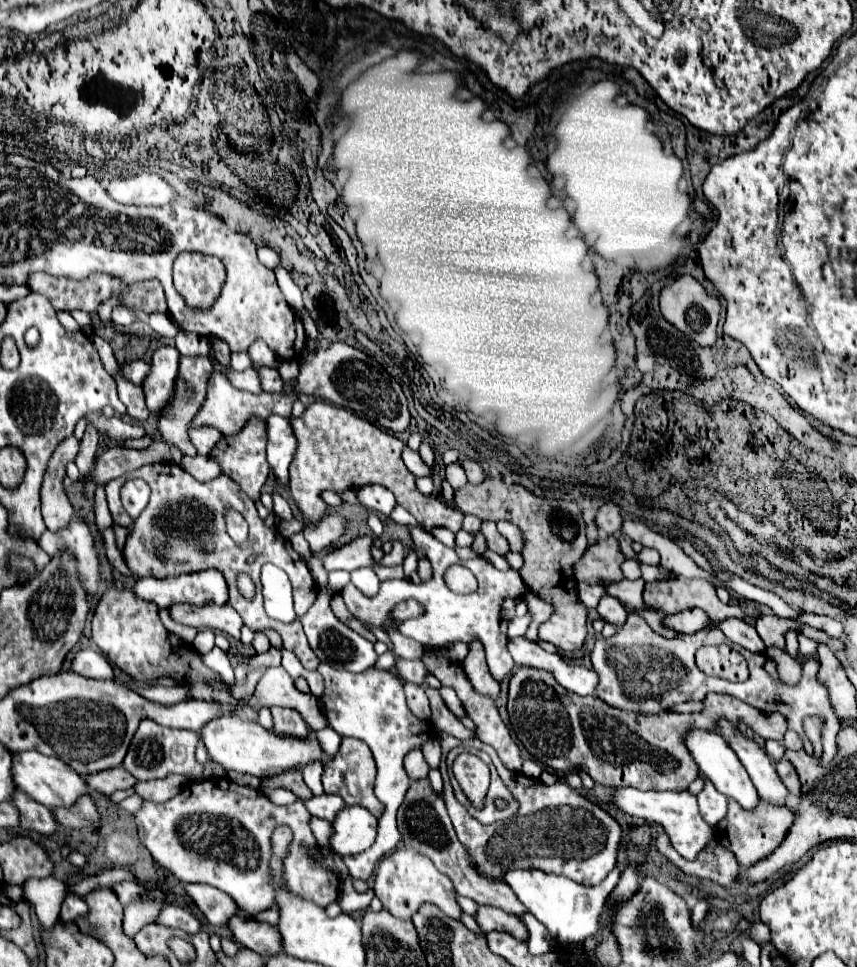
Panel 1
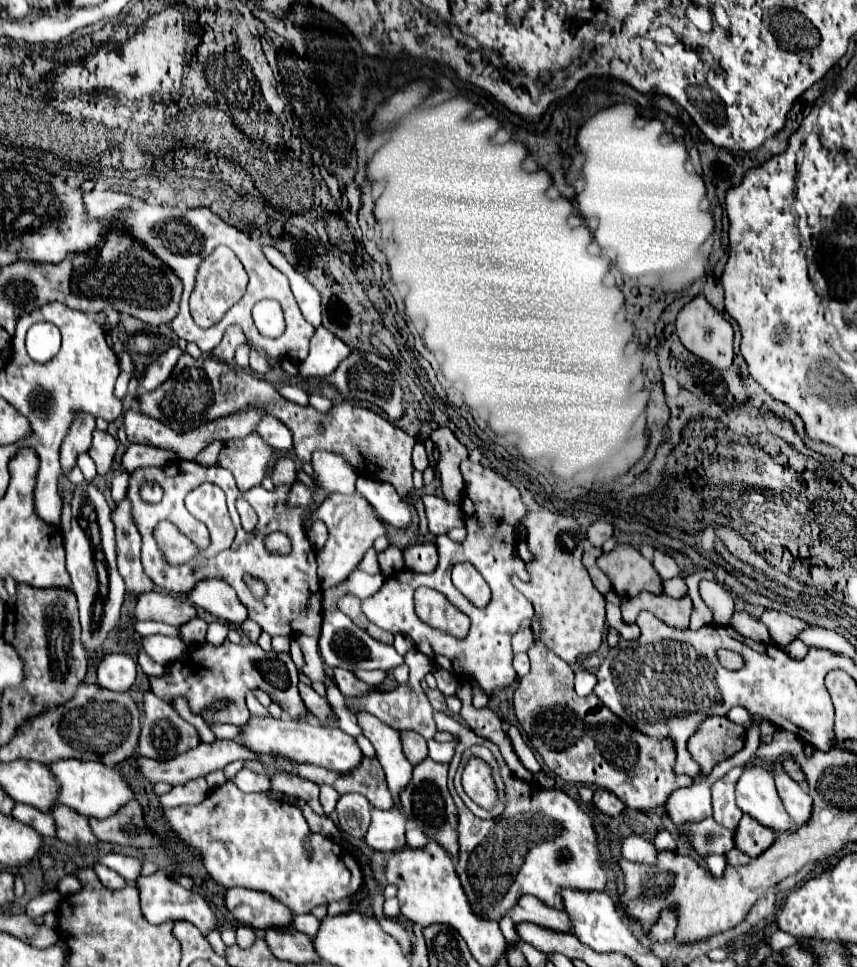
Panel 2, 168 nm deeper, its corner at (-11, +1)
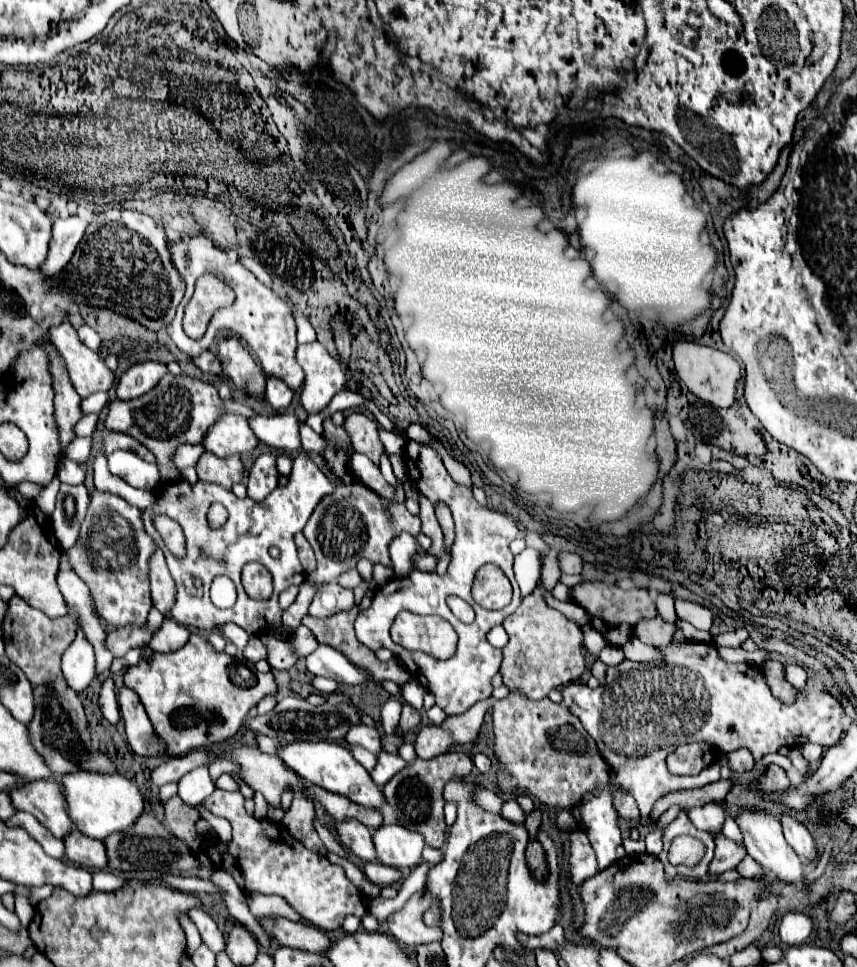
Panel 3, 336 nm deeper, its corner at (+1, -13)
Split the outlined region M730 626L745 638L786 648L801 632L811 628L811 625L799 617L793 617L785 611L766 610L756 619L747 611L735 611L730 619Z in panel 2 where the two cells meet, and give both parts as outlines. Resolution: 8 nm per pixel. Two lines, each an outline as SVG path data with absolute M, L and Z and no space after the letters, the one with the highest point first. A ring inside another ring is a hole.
M735 611L730 619L730 626L745 638L758 643L770 644L770 635L767 626L760 620L747 613L747 611Z
M766 610L758 617L758 620L767 626L770 635L770 645L781 649L786 648L801 632L811 628L811 625L799 617L793 617L785 611Z

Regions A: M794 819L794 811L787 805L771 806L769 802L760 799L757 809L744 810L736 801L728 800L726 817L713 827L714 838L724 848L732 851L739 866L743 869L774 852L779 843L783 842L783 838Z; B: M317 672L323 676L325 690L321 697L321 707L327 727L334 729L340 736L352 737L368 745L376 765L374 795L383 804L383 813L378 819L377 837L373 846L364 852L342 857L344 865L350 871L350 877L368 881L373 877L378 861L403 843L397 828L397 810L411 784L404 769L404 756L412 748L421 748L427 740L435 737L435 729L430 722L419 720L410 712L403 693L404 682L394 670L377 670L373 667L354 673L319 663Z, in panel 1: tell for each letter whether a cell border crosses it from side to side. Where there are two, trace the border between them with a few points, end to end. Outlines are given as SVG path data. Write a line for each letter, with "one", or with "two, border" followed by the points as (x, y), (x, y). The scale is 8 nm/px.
A: one
B: one

